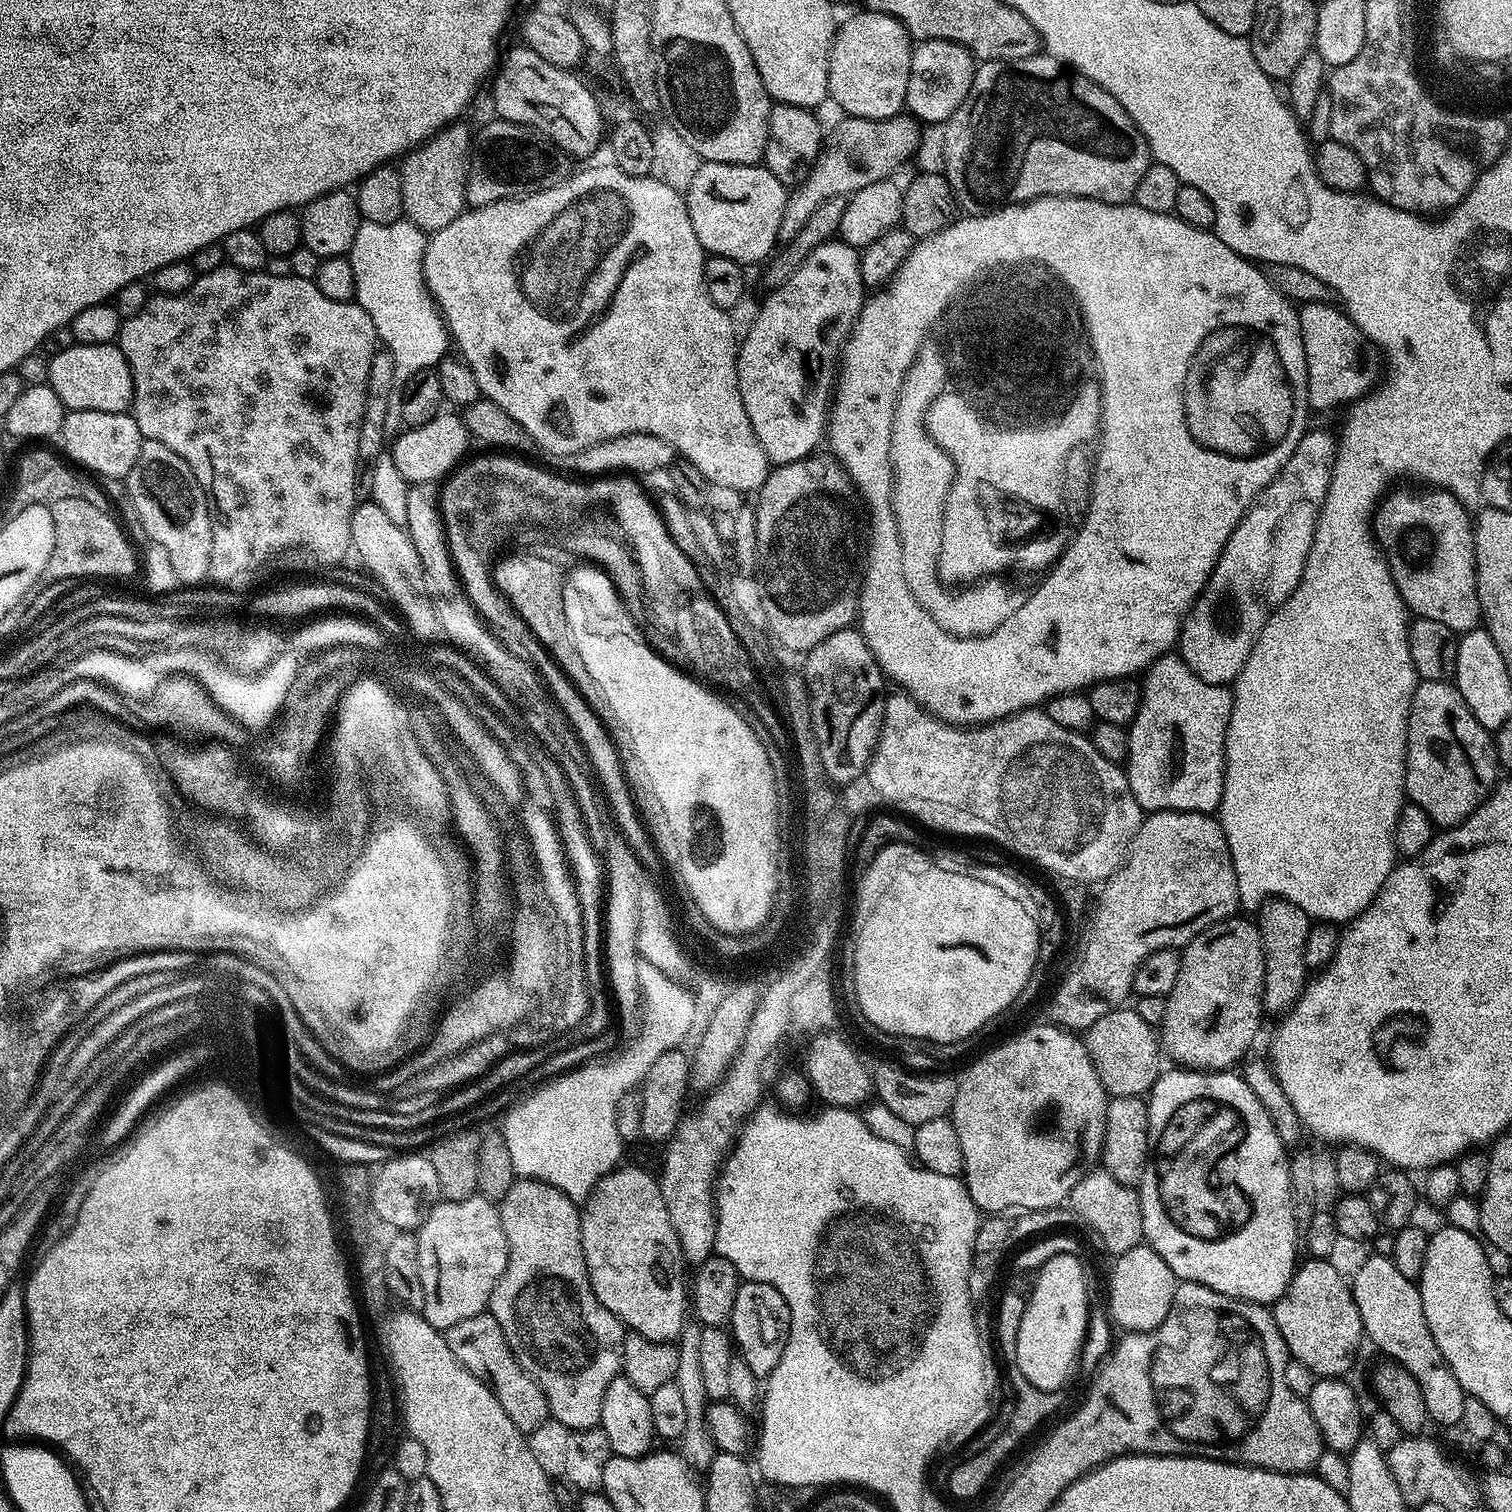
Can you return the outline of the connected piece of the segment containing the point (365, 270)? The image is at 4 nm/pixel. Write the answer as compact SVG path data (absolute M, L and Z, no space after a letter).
M406 218L392 224L362 222L348 253L354 270L355 301L370 315L377 339L391 353L395 363L385 415L386 436L390 438L404 426L401 416L405 385L415 373L436 367L445 359L448 344L450 348L447 324L424 281L427 241L426 234Z

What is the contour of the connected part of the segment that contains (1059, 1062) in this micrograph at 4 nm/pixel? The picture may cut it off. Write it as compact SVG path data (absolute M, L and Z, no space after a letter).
M1051 1022L1036 1024L1025 1032L1009 1038L1005 1044L989 1050L980 1056L959 1077L956 1086L956 1097L952 1103L950 1119L954 1130L958 1130L958 1142L962 1142L962 1158L964 1159L964 1185L968 1187L970 1198L984 1214L1004 1214L1007 1208L1015 1210L1055 1208L1063 1205L1068 1195L1074 1190L1076 1183L1093 1167L1092 1164L1101 1159L1104 1146L1104 1127L1106 1126L1106 1106L1110 1097L1105 1092L1098 1074L1094 1070L1094 1062L1086 1050L1083 1039L1075 1031L1061 1028Z

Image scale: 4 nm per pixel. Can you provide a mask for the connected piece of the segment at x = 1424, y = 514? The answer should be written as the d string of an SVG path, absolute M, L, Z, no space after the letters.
M1426 490L1424 492L1426 493L1422 496L1410 496L1408 493L1402 492L1398 496L1392 497L1390 500L1385 499L1383 504L1379 507L1374 520L1379 539L1381 541L1396 540L1389 548L1386 548L1388 569L1392 572L1398 594L1404 599L1405 608L1408 609L1413 617L1430 618L1433 622L1442 622L1442 626L1450 626L1450 630L1457 634L1470 632L1473 628L1477 627L1482 620L1480 615L1480 603L1478 602L1478 590L1476 589L1476 534L1473 528L1474 520L1470 515L1469 509L1465 508L1464 505L1460 503L1460 500L1451 496L1449 492L1443 490Z

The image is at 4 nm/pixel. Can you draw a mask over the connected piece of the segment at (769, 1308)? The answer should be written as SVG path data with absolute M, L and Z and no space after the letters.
M744 1280L738 1290L738 1298L734 1298L730 1335L738 1355L746 1358L746 1366L754 1370L757 1378L772 1375L774 1366L778 1366L782 1358L782 1350L786 1350L789 1334L790 1306L786 1306L786 1298L782 1298L782 1294L778 1294L778 1290L766 1282Z

